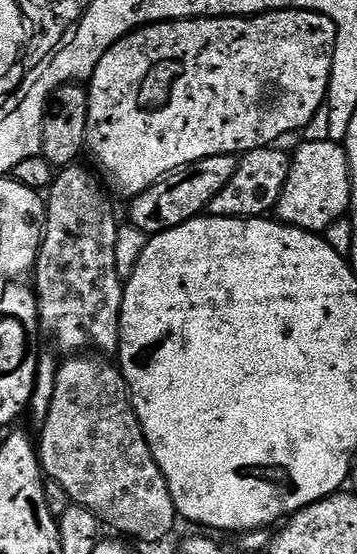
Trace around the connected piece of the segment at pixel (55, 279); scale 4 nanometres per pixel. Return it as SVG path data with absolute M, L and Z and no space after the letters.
M79 165L62 167L56 173L51 189L46 191L47 225L43 228L39 258L35 261L33 293L39 304L42 329L51 333L52 340L64 350L64 355L79 356L84 352L98 352L103 356L111 356L119 348L119 317L125 285L115 263L120 223L115 222L115 210L107 199L108 191L104 183L99 183L85 167Z

